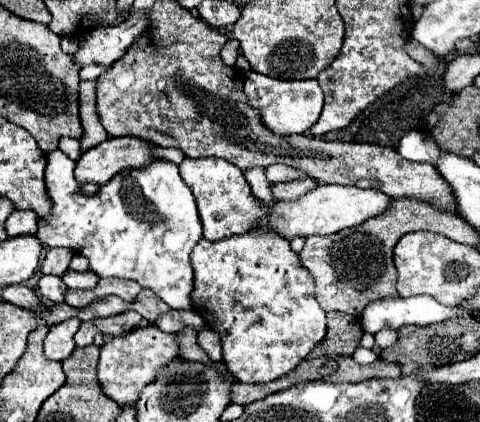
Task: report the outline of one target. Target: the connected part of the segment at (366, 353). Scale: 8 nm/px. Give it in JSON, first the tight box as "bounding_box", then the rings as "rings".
{"bounding_box":[352,347,378,365],"rings":[[[358,347],[358,349],[354,351],[352,359],[354,359],[356,363],[360,363],[360,365],[370,365],[370,363],[374,363],[374,361],[378,359],[378,355],[376,355],[372,349],[364,349],[364,347]]]}

